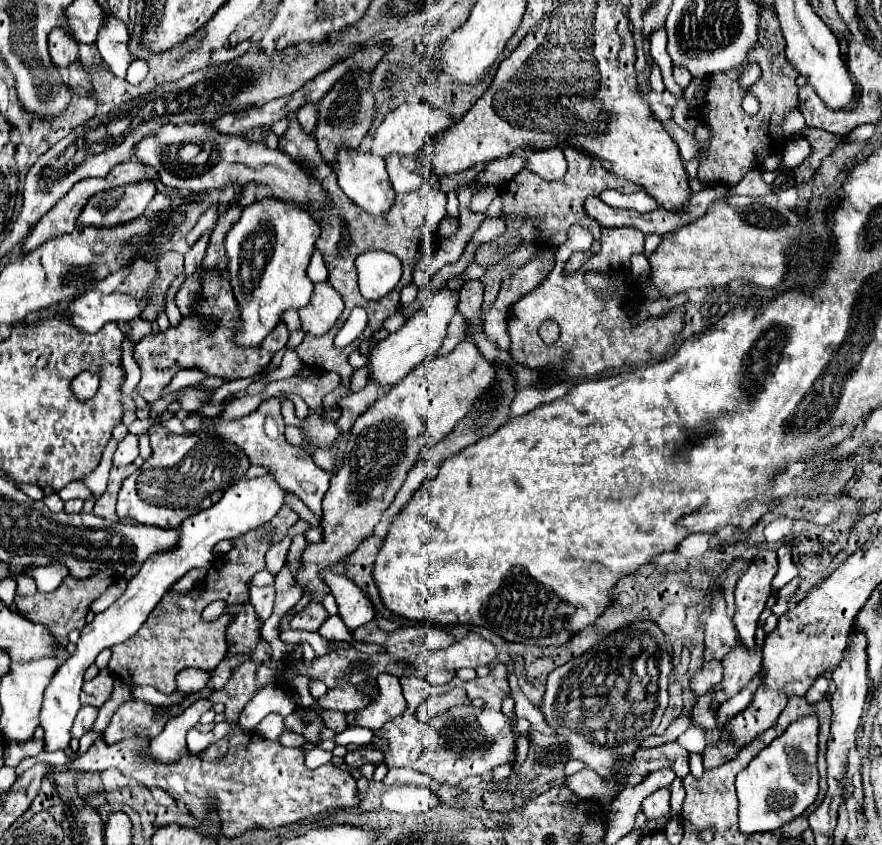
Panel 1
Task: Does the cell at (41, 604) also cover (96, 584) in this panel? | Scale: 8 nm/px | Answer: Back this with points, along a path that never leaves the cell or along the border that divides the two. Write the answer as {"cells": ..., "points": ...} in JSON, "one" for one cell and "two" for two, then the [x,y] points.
{"cells":"one","points":[[69,599]]}

